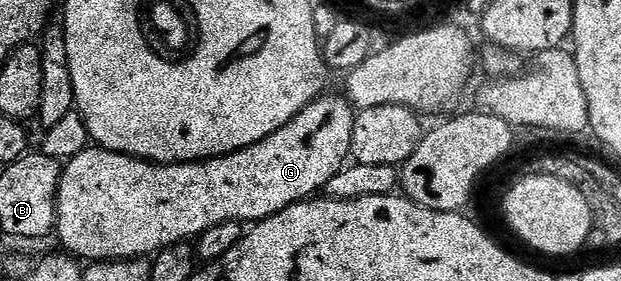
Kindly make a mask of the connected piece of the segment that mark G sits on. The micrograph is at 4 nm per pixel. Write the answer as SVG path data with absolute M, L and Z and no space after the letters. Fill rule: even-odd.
M322 95L308 104L296 118L275 129L266 140L235 152L226 152L223 156L187 164L154 164L136 156L125 156L122 152L109 152L100 146L87 147L64 165L61 183L57 186L55 236L61 239L65 247L62 249L88 262L149 256L172 248L174 244L193 242L196 236L220 224L229 224L232 220L266 220L300 200L316 197L325 184L331 182L334 174L347 164L347 100L344 95L329 95Z

